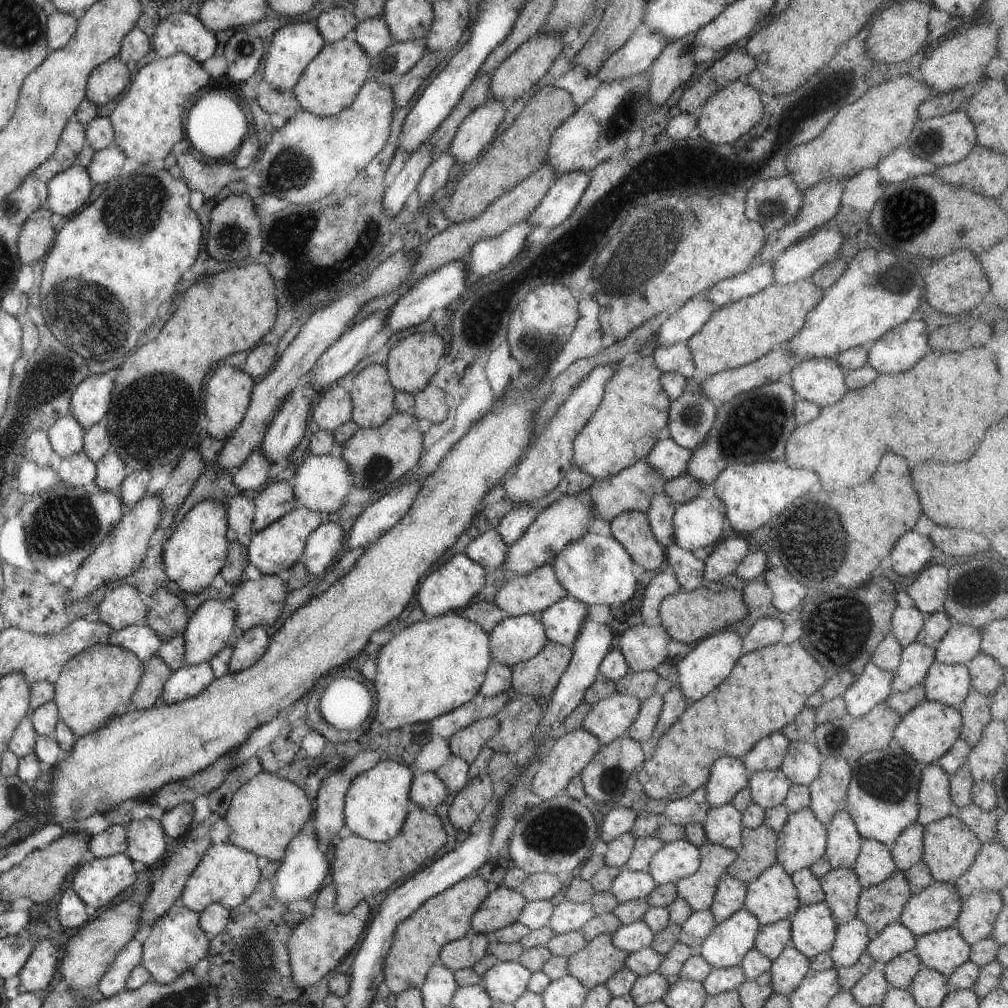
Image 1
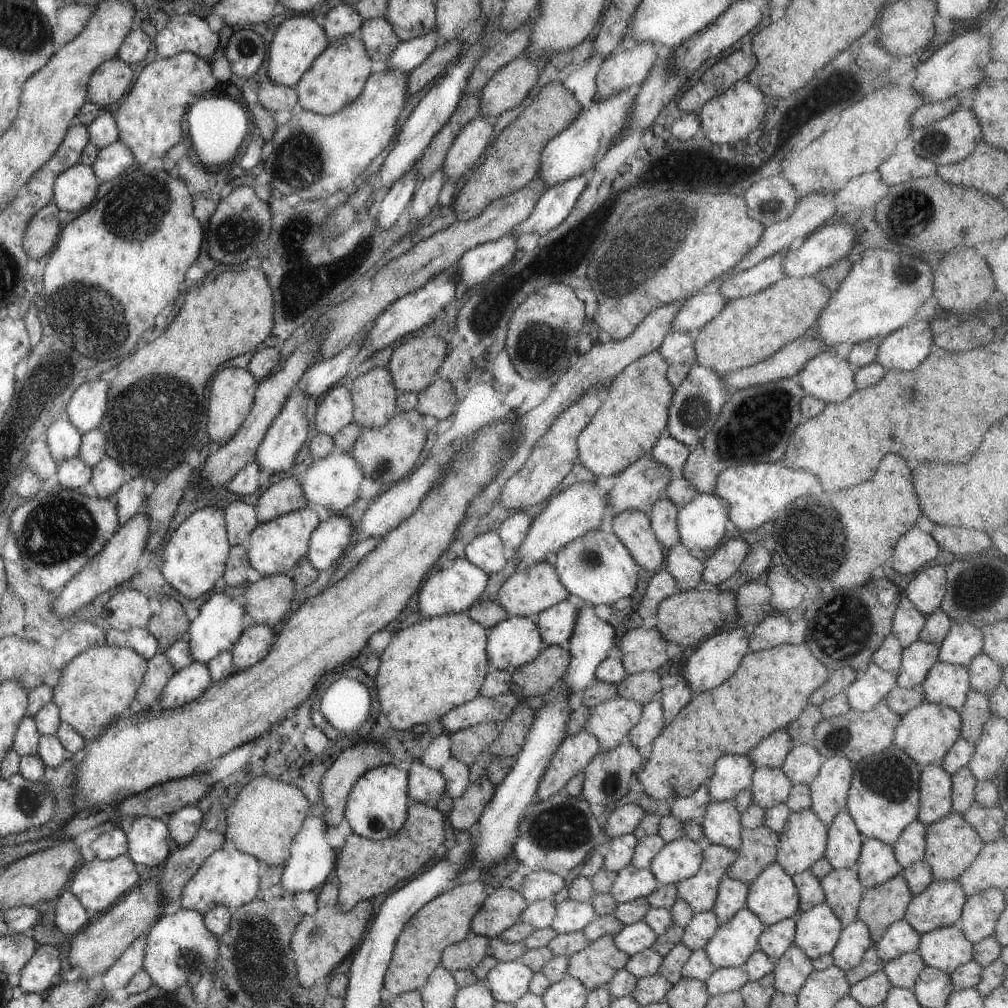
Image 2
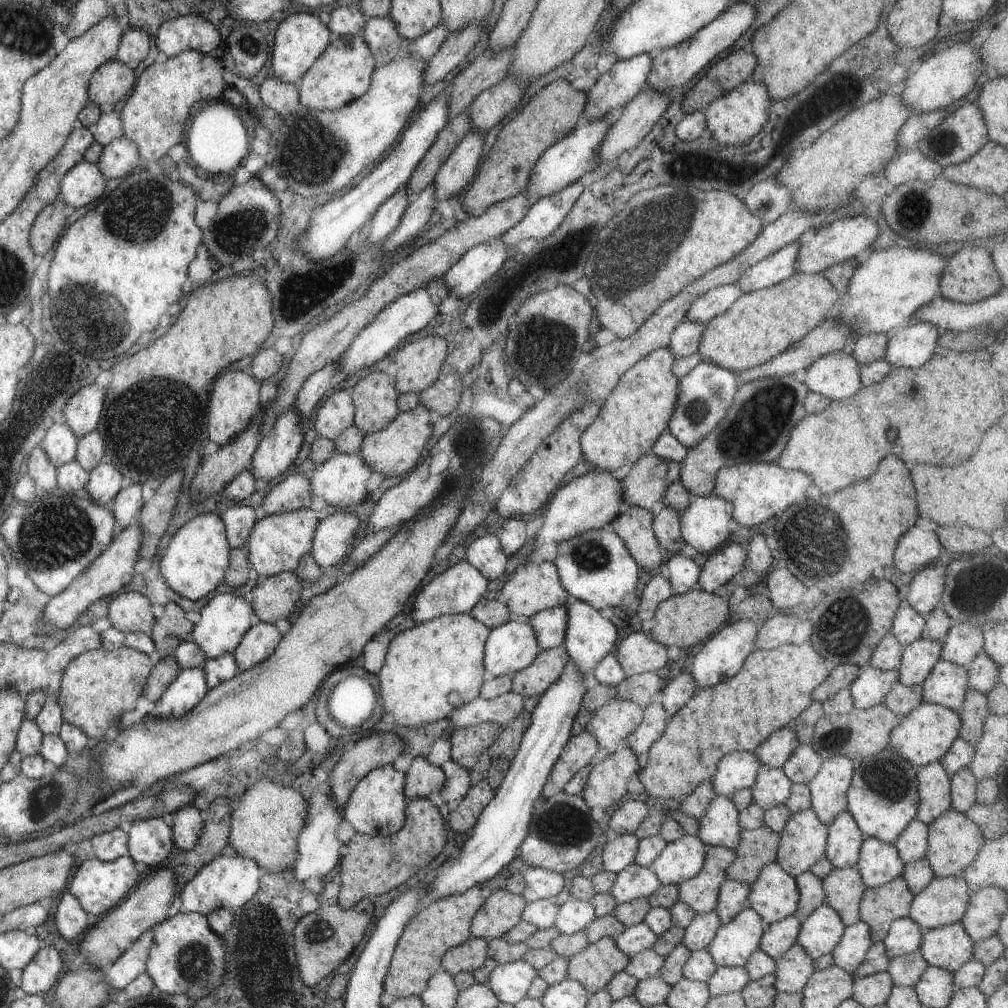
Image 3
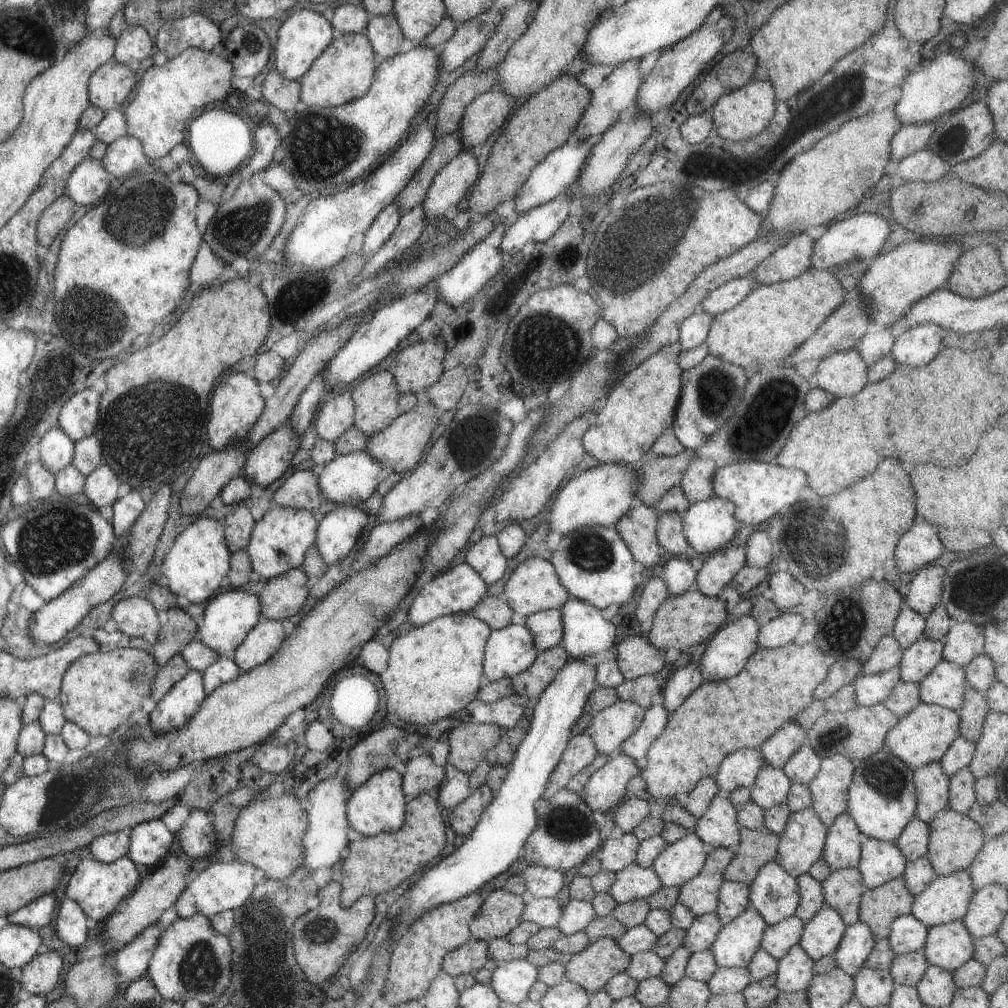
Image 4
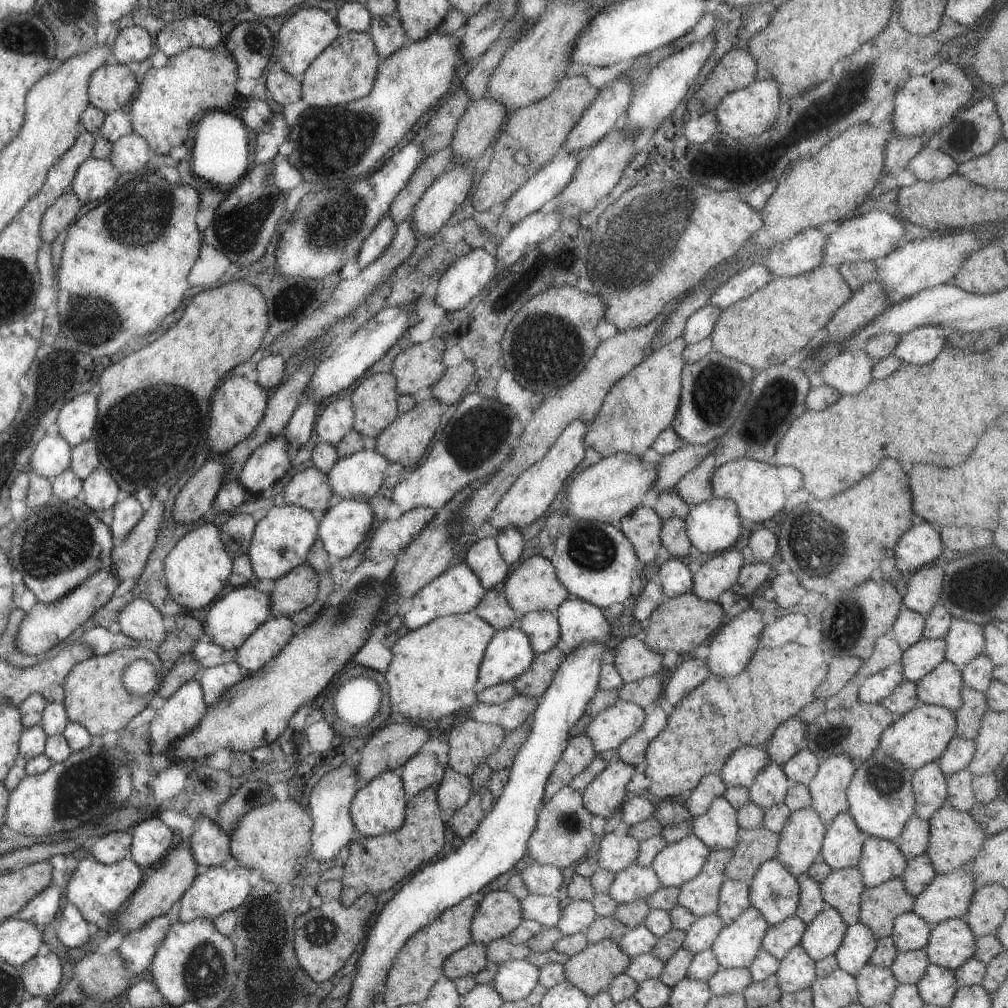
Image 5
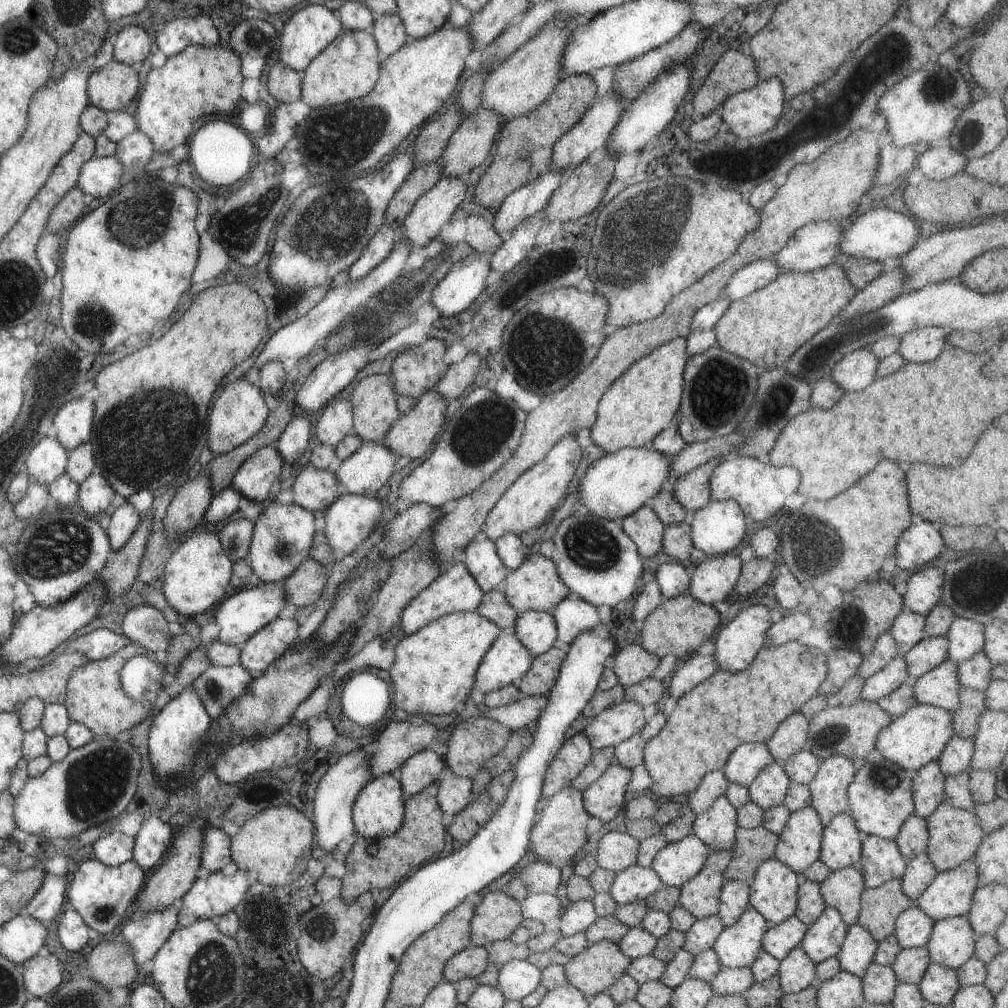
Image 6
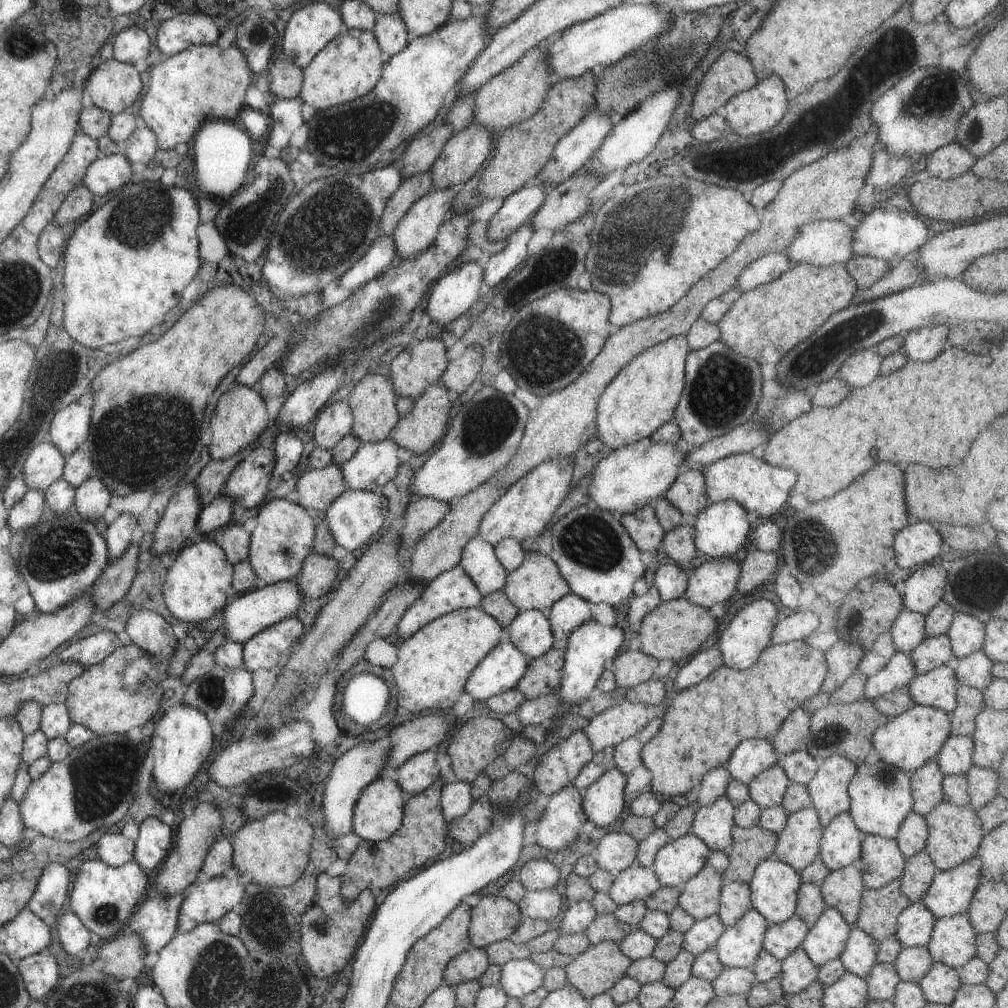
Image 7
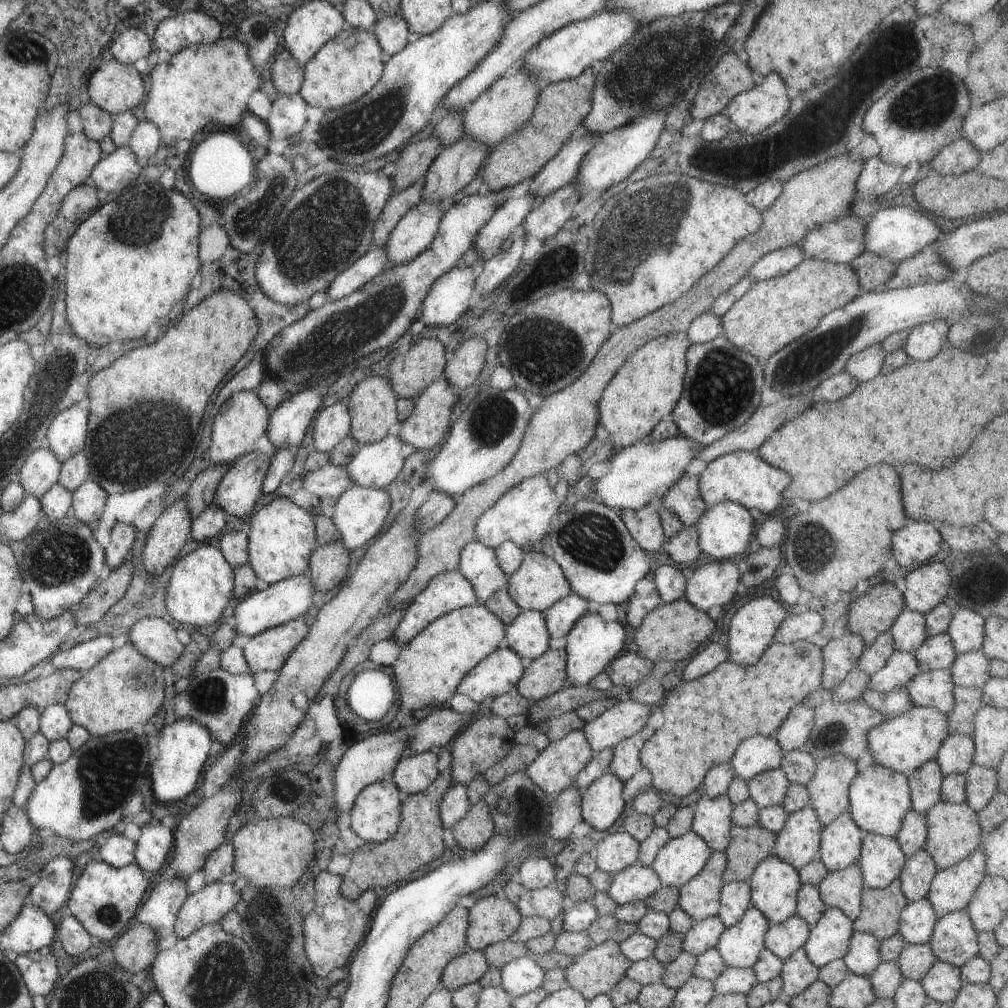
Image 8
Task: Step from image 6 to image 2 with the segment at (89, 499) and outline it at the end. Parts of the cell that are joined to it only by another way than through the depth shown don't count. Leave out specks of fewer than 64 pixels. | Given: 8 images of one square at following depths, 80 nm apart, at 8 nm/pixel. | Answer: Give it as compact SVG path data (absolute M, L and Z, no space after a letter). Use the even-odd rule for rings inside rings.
M104 456L91 468L88 480L90 493L95 497L109 498L123 484L123 470L119 463L112 458Z

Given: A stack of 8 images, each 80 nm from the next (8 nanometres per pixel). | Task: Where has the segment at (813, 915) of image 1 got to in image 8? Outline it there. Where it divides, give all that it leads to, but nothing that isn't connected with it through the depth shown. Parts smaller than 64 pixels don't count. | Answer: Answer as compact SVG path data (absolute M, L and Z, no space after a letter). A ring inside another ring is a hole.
M827 907L819 921L810 928L802 950L817 969L841 959L853 934L852 921L834 907Z

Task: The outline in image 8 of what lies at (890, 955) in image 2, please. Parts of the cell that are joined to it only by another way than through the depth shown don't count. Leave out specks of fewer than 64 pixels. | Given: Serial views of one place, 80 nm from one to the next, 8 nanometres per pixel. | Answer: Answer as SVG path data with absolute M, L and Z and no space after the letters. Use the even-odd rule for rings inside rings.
M925 897L909 901L899 914L897 934L905 944L928 943L936 920L937 915Z

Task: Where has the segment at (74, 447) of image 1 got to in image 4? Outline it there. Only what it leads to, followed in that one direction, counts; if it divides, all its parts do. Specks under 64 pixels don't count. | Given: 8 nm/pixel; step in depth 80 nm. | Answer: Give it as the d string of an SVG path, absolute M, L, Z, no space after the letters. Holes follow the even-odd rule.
M51 428L38 445L39 462L53 475L71 463L74 443L61 428Z

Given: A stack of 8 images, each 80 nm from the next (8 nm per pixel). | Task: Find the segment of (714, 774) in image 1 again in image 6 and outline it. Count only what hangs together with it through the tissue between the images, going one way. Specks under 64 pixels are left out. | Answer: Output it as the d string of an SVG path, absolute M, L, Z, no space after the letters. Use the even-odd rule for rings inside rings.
M763 743L737 746L720 769L728 783L749 787L755 776L774 762Z

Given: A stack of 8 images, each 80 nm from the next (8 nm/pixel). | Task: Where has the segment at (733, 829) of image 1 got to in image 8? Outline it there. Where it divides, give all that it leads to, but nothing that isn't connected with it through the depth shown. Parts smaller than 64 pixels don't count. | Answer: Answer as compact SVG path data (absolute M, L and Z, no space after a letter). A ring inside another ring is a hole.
M725 793L713 798L701 796L693 807L690 830L706 842L711 851L724 851L730 839L731 813L732 804Z

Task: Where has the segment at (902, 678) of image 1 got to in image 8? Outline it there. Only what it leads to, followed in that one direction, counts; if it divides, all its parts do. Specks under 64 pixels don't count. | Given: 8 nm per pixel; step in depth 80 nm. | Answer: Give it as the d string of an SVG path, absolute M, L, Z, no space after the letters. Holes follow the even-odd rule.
M946 632L928 636L913 654L920 672L948 668L957 655Z

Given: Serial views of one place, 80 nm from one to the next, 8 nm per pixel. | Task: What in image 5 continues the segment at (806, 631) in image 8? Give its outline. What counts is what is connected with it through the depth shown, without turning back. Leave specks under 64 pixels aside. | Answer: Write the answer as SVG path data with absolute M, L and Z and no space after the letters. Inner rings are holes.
M800 613L785 614L764 626L759 634L758 648L777 648L793 642L796 636L808 625L807 618Z

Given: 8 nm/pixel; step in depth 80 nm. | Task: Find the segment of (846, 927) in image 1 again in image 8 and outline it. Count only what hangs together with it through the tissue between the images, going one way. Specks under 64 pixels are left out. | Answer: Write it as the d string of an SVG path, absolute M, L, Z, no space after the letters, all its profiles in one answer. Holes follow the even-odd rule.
M854 931L847 952L841 958L848 973L869 977L879 964L880 941L873 935Z

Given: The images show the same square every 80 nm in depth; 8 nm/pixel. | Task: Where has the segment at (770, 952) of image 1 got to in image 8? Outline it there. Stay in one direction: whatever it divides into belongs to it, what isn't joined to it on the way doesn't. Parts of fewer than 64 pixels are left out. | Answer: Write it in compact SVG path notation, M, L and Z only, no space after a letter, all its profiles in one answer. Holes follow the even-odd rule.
M795 914L778 925L770 925L764 935L764 949L776 958L785 960L789 954L803 947L810 927Z

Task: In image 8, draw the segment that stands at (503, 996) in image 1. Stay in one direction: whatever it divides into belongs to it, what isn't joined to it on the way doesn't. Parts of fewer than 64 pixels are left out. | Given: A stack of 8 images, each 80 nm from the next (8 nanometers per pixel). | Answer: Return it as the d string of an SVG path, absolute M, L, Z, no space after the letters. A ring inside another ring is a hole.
M531 956L515 958L500 969L499 987L511 998L523 996L539 988L544 971L535 964Z

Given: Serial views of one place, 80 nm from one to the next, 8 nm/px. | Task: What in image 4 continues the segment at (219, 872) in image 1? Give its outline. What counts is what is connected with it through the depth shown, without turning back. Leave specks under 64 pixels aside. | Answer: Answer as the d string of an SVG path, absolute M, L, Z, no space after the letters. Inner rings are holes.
M213 859L210 864L197 876L190 877L185 889L179 894L179 898L173 904L173 908L180 918L187 918L191 914L201 914L209 919L223 910L239 909L251 896L255 886L264 878L263 870L252 866L247 862L223 862L221 859Z

